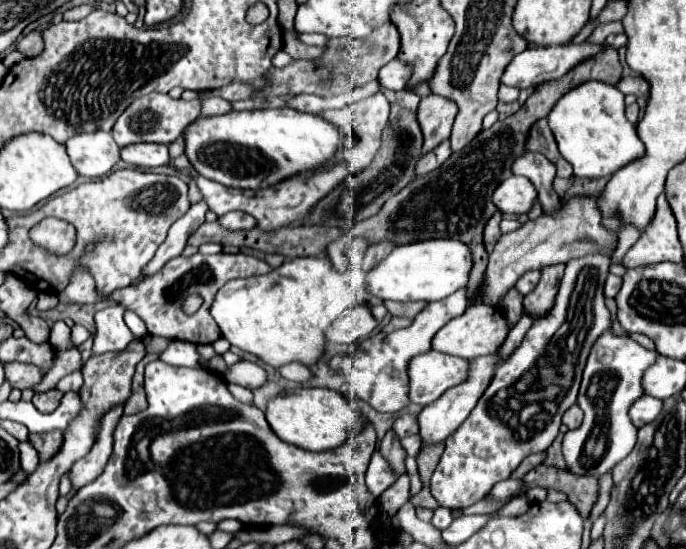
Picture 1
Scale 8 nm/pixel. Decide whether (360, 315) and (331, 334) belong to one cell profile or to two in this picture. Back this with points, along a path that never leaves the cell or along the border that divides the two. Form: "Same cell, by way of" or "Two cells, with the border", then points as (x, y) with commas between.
Same cell, by way of (347, 326)

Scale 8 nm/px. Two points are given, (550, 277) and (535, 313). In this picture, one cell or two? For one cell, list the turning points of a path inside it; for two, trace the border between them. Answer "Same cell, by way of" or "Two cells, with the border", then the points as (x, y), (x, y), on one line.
Same cell, by way of (545, 295)

